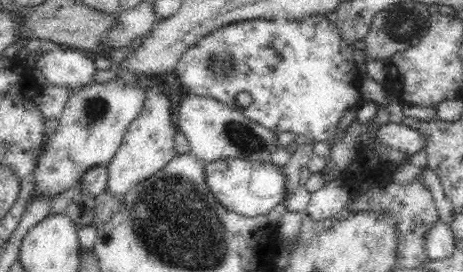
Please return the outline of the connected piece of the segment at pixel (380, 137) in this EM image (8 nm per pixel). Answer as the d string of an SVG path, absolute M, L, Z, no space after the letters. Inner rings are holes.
M388 122L378 129L373 130L376 133L375 141L385 144L390 148L395 148L405 155L412 155L423 151L426 148L426 134L404 125L402 122Z

